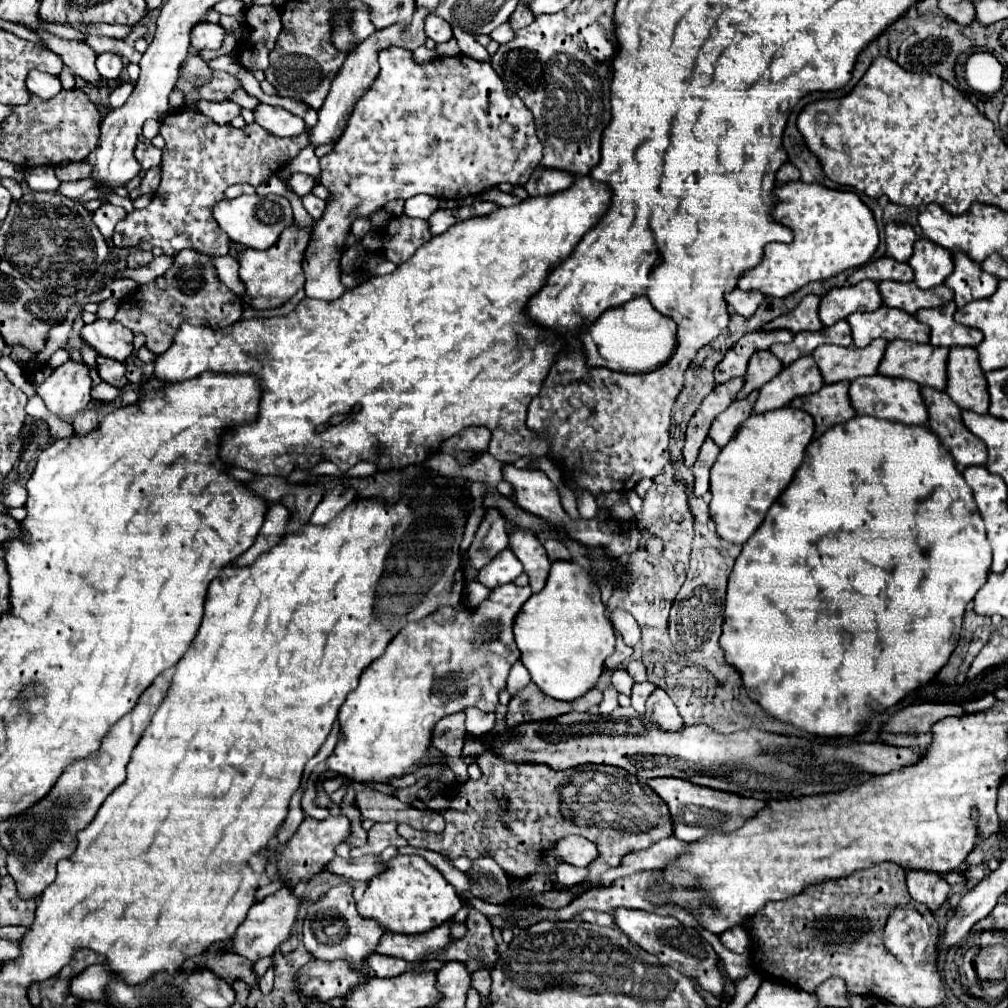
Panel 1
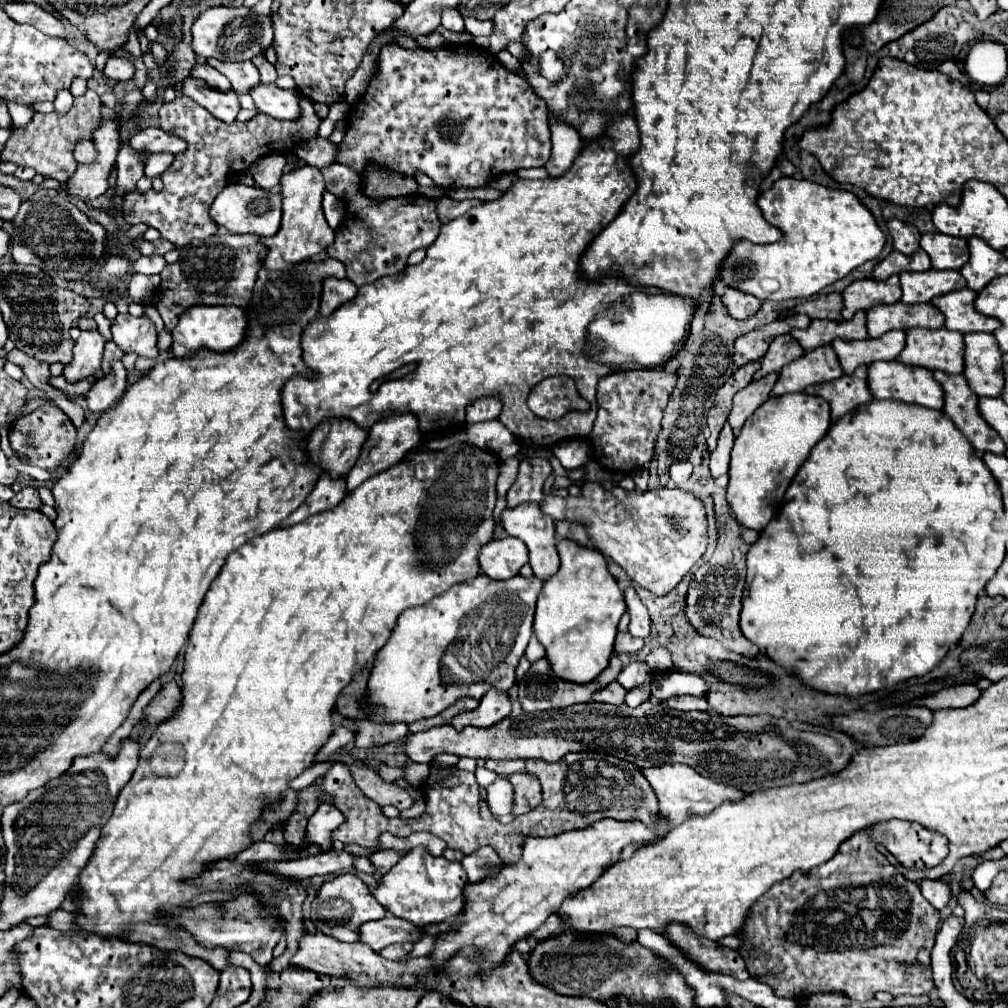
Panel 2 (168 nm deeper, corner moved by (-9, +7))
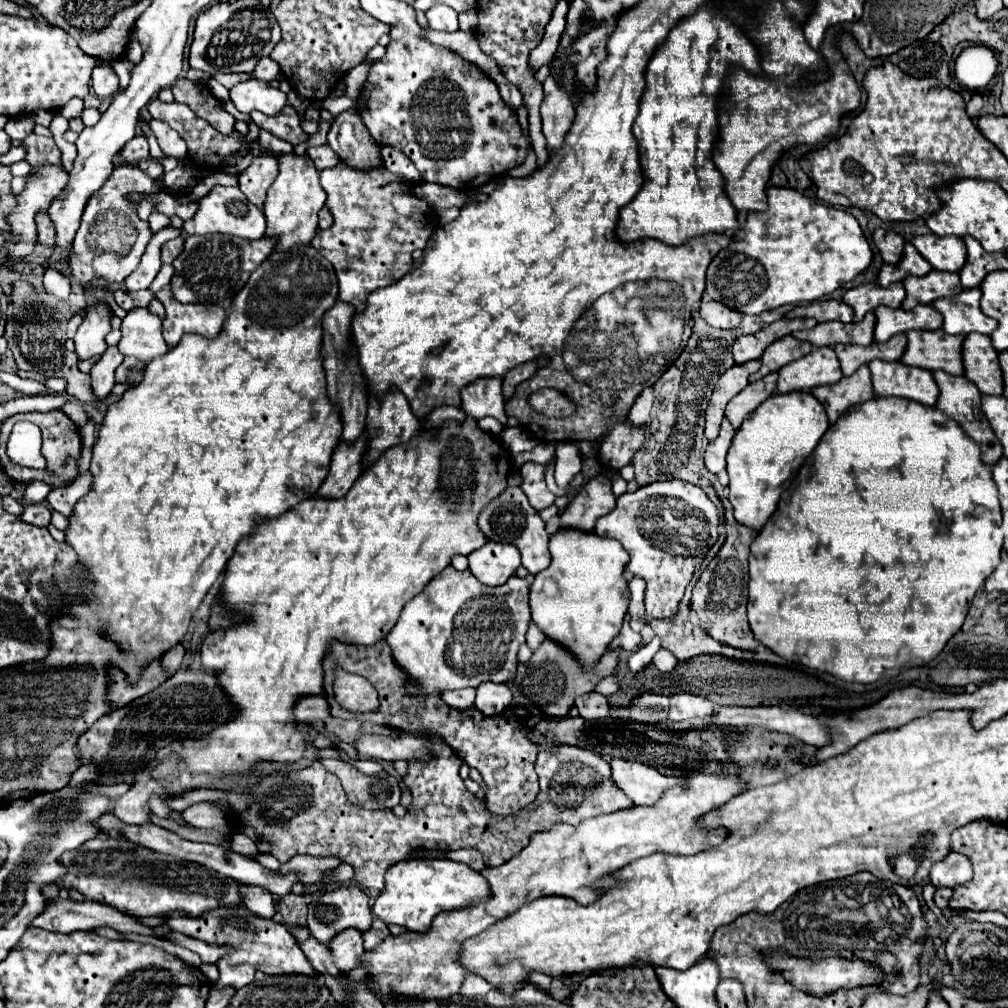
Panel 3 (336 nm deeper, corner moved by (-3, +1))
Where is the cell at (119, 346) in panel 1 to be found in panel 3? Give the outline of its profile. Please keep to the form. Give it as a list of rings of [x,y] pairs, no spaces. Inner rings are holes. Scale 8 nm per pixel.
[[[148,308],[130,310],[120,330],[122,340],[118,342],[118,348],[124,356],[150,362],[168,352],[168,344],[162,338],[162,320]]]

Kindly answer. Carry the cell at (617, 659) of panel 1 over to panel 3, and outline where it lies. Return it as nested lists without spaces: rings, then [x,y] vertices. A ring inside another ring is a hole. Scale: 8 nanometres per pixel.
[[[626,614],[620,630],[620,636],[610,644],[610,648],[622,648],[622,650],[629,652],[636,652],[638,650],[641,643],[641,635],[631,629],[629,621],[630,615]]]

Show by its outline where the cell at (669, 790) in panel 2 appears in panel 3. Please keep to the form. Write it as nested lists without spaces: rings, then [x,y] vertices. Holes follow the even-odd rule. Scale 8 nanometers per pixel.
[[[612,758],[610,768],[614,786],[620,788],[634,804],[654,804],[662,796],[664,788],[676,784],[674,776],[662,776],[656,768],[640,762]]]

